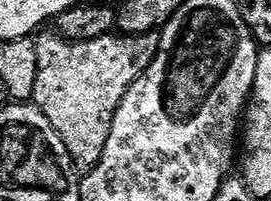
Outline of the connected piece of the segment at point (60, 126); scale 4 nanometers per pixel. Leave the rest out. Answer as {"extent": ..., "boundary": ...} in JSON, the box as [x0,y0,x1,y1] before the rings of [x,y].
{"extent":[31,31,160,169],"boundary":[[[154,31],[141,35],[113,33],[94,37],[94,41],[69,43],[59,34],[51,34],[41,34],[35,40],[40,72],[38,81],[34,85],[31,102],[44,114],[46,121],[54,125],[77,168],[91,169],[98,165],[102,157],[102,149],[106,149],[106,137],[110,137],[110,129],[120,102],[126,97],[128,89],[134,85],[136,78],[154,61],[160,48],[160,36]]]}

